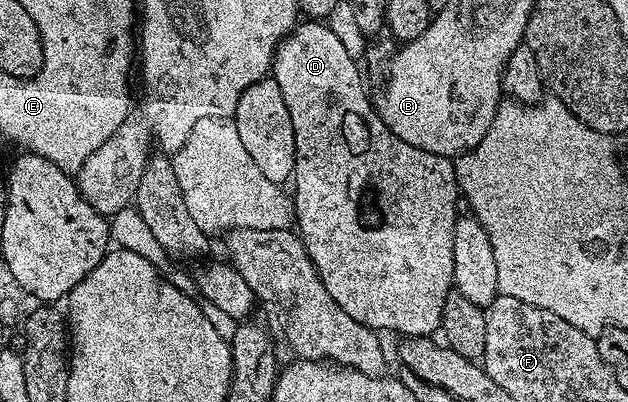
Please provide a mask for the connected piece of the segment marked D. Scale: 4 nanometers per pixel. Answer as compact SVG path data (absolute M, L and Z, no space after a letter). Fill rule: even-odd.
M309 19L298 24L290 35L279 43L278 49L275 50L274 61L272 63L271 77L277 81L277 85L284 94L285 105L288 106L289 117L293 123L293 133L295 135L296 163L293 174L293 219L297 224L298 234L303 240L305 249L325 285L329 289L329 297L349 313L361 325L370 327L376 333L383 331L396 331L399 337L414 337L416 335L434 336L443 325L443 310L445 309L445 297L453 289L453 228L457 212L455 206L461 203L461 192L459 183L455 177L455 164L446 155L437 153L425 153L425 149L417 149L408 142L397 137L396 134L388 128L387 125L379 118L377 110L365 91L358 60L350 57L342 42L329 28L328 24L323 21ZM339 223L351 223L351 231L355 231L355 237L361 243L361 249L369 253L371 257L345 257L339 259Z

